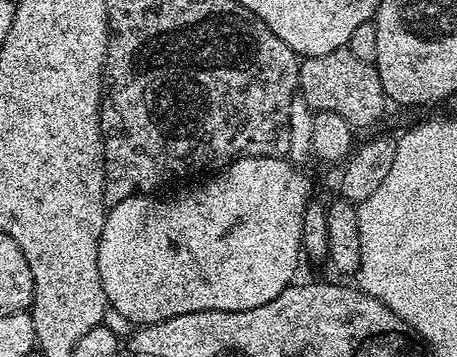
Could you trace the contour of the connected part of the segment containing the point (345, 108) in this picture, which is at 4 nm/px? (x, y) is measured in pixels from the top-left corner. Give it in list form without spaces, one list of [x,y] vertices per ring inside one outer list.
[[[338,48],[329,54],[308,56],[299,65],[299,91],[315,112],[341,114],[352,129],[367,128],[375,124],[389,108],[389,101],[374,64],[361,62],[348,49]]]

